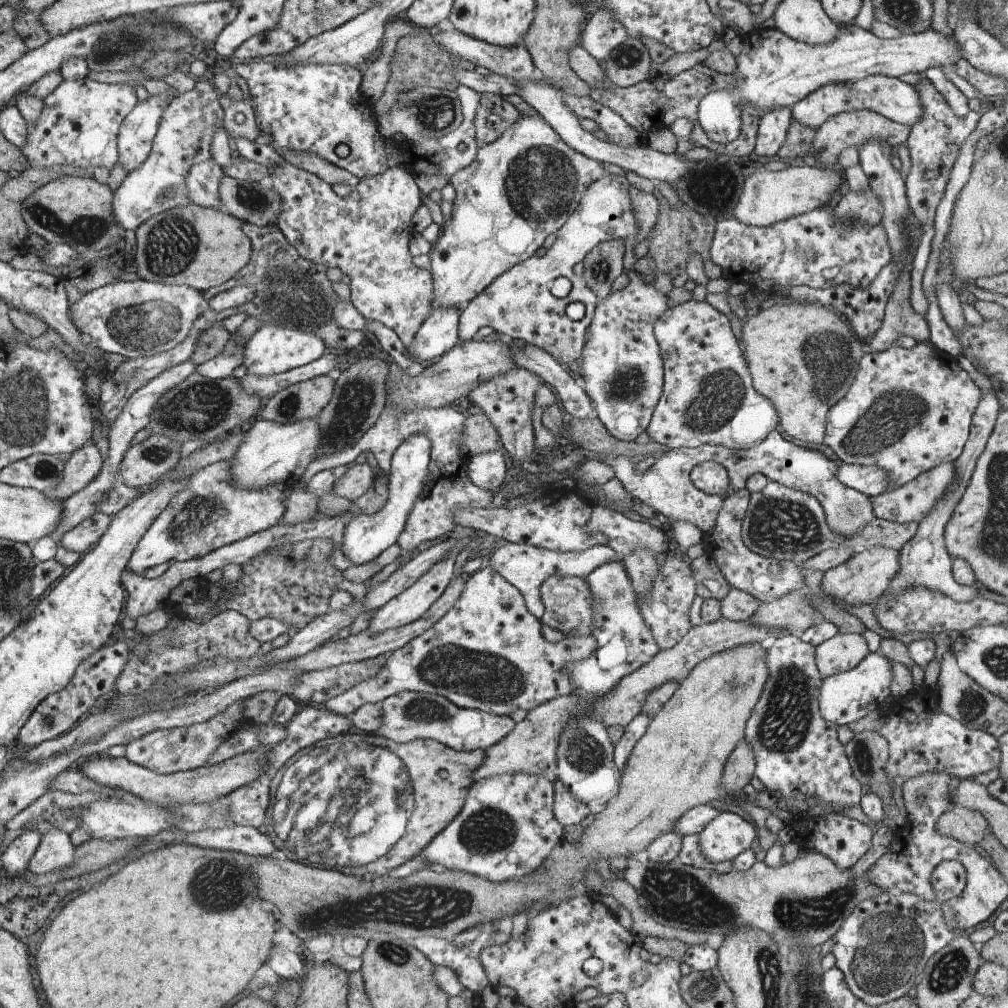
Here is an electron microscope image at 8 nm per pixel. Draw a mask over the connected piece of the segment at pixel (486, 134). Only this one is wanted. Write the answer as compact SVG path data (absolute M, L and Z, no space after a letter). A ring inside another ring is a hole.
M482 94L475 118L476 138L480 144L494 142L518 119L518 109L498 94Z

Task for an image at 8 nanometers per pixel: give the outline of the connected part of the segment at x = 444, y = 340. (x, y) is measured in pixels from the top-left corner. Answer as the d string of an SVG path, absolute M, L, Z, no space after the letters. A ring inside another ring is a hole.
M441 306L433 308L421 326L415 341L406 349L420 365L431 363L460 343L459 318L462 309Z

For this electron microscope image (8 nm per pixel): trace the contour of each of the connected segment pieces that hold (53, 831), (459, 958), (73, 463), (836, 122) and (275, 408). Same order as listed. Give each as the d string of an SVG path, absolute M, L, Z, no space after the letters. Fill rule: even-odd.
M52 827L47 834L41 836L40 844L32 855L26 873L43 875L66 868L71 862L75 862L75 852L70 833Z
M487 929L486 933L460 950L454 948L452 942L436 937L413 937L411 944L421 950L433 965L451 968L464 987L480 995L489 985L489 980L479 961L479 952L491 943L504 944L511 938L509 934L503 932L497 931L493 936L489 932Z
M91 441L71 454L65 462L60 482L53 487L46 488L42 493L51 501L64 502L96 479L102 467L102 456Z
M862 109L861 111L840 113L829 118L822 126L815 131L812 146L812 156L820 164L826 167L837 167L840 153L847 148L858 149L868 141L887 141L889 146L897 149L899 146L907 144L907 137L910 134L911 126L903 125L891 120L874 111Z
M320 375L290 385L265 400L258 418L282 424L316 419L334 394L332 375Z

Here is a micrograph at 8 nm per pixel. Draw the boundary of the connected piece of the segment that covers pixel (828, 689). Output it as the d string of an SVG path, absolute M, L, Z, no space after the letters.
M880 651L866 655L866 658L852 670L823 679L819 692L819 709L822 716L828 722L835 722L838 726L847 725L868 716L879 709L879 706L884 704L884 700L890 696L892 679L892 665L888 657Z

